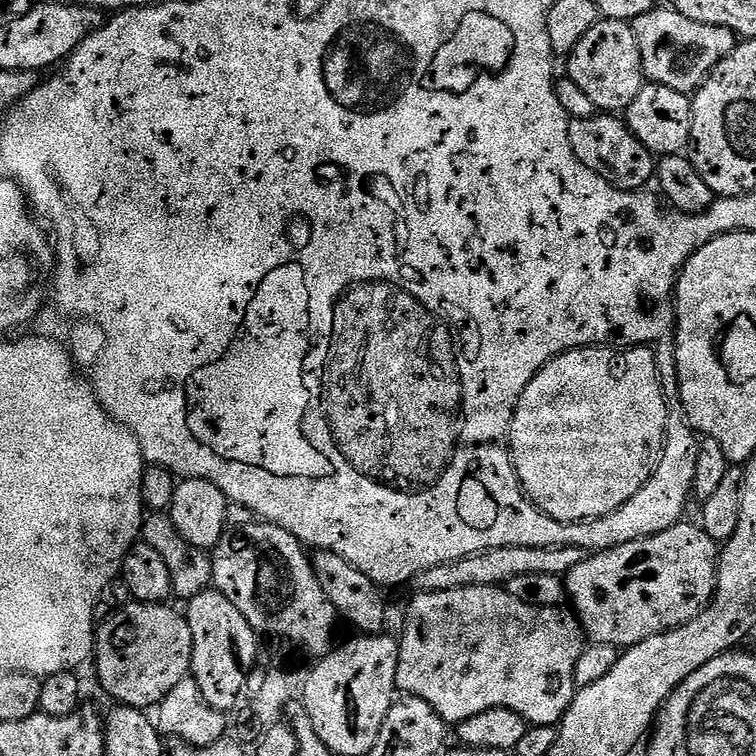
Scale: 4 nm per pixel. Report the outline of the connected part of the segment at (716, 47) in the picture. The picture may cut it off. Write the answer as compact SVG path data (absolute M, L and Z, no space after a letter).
M657 6L631 21L638 38L638 50L642 54L644 75L651 83L670 86L694 94L711 76L712 71L737 46L738 37L726 26L714 26L706 22L694 22L671 6Z

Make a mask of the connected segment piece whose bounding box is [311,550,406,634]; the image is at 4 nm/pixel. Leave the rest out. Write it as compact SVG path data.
M316 550L311 553L311 558L314 570L318 574L318 582L322 582L322 590L326 590L326 598L330 598L345 625L353 624L357 628L355 631L360 634L380 634L385 629L396 630L403 625L405 609L388 604L387 598L384 597L385 589L370 578L366 578L366 574L358 570L358 566L346 562L342 554Z

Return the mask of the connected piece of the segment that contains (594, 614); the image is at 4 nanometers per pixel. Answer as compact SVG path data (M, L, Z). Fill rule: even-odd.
M681 522L617 548L605 548L589 555L566 577L566 596L576 609L574 615L593 644L609 644L621 650L632 648L671 628L690 622L712 603L720 567L721 545L699 523Z

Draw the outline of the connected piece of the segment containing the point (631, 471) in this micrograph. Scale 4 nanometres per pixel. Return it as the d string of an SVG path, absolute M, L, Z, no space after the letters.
M589 346L586 348L572 348L562 355L556 356L530 383L523 385L520 400L516 403L516 410L512 413L512 429L508 432L508 447L512 450L512 465L516 467L516 473L520 479L520 487L524 489L524 495L547 514L551 520L578 524L581 520L593 520L602 518L608 511L618 510L654 474L654 470L660 464L660 456L664 453L664 438L670 427L670 415L668 416L668 400L664 397L664 384L662 368L658 363L658 356L648 346Z

